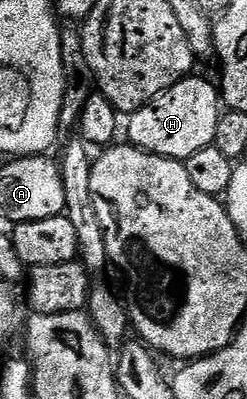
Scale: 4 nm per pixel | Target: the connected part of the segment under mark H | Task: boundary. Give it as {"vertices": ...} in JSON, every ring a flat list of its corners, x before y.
{"vertices":[[190,76,143,104,134,114,128,115,129,138,132,145,164,158,184,160,195,156,199,148,213,145,215,124,223,112,223,99,218,87,205,78]]}

